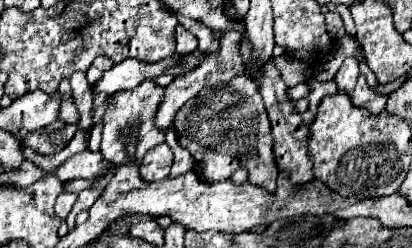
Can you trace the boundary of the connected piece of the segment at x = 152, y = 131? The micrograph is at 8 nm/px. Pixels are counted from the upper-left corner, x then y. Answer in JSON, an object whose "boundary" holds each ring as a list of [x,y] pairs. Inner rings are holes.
{"boundary":[[[144,79],[144,83],[140,83],[136,89],[132,91],[122,91],[122,93],[114,93],[108,97],[108,105],[102,117],[102,145],[100,145],[100,153],[120,165],[120,163],[136,163],[140,165],[144,155],[154,149],[156,145],[164,143],[164,133],[156,127],[156,113],[160,107],[160,99],[164,95],[164,87],[156,85],[154,79]],[[128,137],[136,137],[136,153],[134,157],[128,155],[126,145],[128,145]]]}

